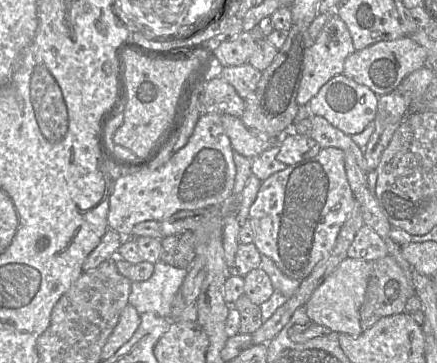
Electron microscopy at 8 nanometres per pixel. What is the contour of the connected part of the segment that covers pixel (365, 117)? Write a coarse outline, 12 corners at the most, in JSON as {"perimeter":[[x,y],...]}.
{"perimeter":[[344,74],[325,83],[309,112],[348,135],[376,117],[379,96]]}

